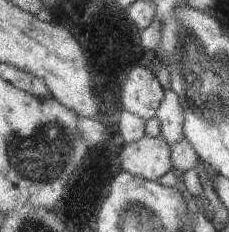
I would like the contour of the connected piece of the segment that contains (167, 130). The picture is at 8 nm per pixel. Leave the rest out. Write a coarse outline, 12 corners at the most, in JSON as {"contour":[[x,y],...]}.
{"contour":[[169,89],[157,119],[169,144],[184,137],[185,114],[177,94]]}

